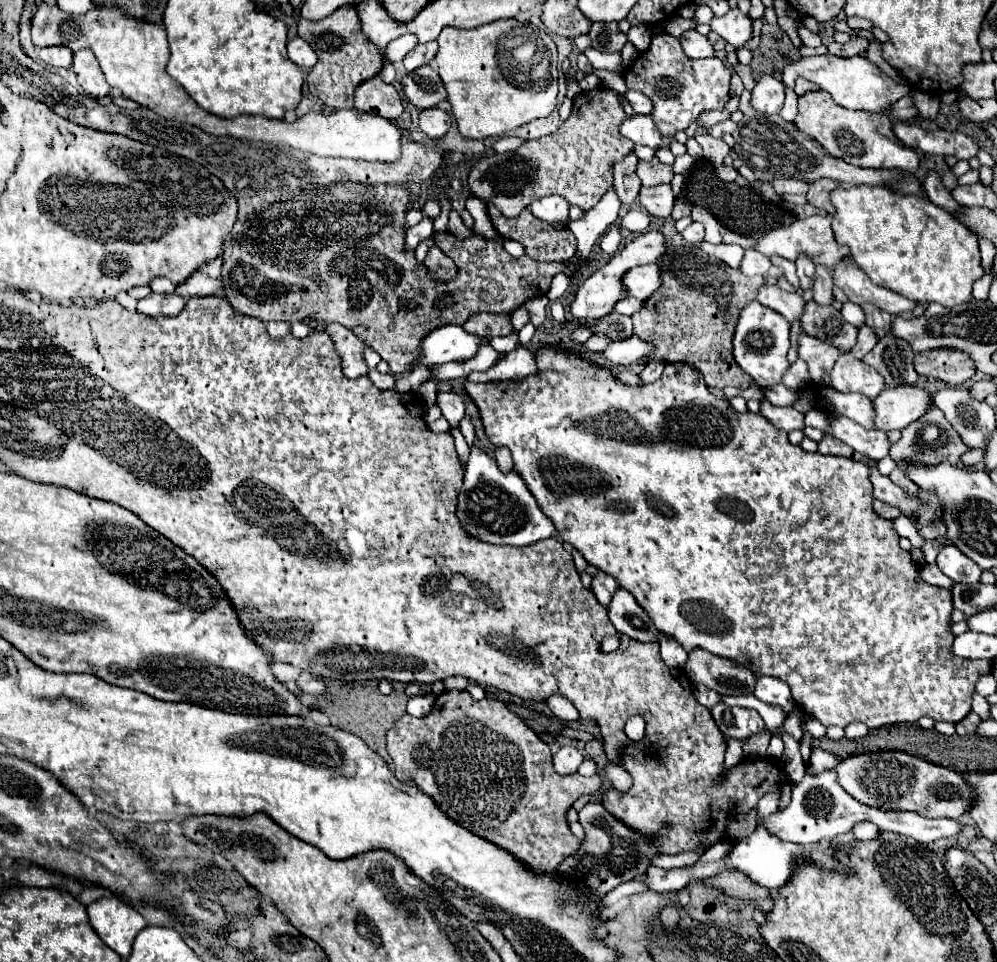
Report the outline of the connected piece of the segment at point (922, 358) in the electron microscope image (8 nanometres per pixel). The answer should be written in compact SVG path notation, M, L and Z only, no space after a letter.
M935 348L915 356L915 370L919 376L943 380L959 386L975 376L975 360L969 354L955 348Z

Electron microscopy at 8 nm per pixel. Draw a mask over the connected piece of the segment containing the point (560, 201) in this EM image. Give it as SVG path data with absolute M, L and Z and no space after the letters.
M547 196L547 198L539 198L535 200L529 210L539 218L545 220L549 224L557 224L563 222L565 226L569 224L569 202L563 196Z

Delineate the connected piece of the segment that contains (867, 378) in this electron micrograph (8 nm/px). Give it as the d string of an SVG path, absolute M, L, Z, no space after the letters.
M847 352L839 356L831 370L831 386L839 392L861 392L873 400L885 390L885 380L875 368Z

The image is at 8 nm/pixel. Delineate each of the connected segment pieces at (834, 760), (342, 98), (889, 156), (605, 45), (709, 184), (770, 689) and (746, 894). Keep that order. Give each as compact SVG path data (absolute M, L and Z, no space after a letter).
M815 748L811 752L811 757L809 761L810 772L815 775L827 770L827 768L835 768L841 758L835 756L835 754L827 754L827 752L822 749Z
M343 6L339 8L339 12L333 12L331 16L319 22L309 22L301 18L297 30L299 30L299 36L317 52L317 58L319 58L319 62L307 74L311 96L319 98L323 104L337 110L353 108L355 88L363 80L369 80L371 76L379 74L383 68L377 46L373 46L361 32L361 24L355 8L351 10L351 6Z
M817 90L799 98L799 112L795 118L797 128L807 136L815 138L825 152L835 158L841 158L853 166L861 168L901 168L903 172L915 174L919 168L919 156L913 148L907 148L893 134L893 122L885 114L865 112L865 110L847 110L833 102L829 92Z
M595 22L589 36L593 40L593 48L601 52L619 52L627 42L627 36L619 30L617 22Z
M699 158L695 160L691 172L687 174L687 188L685 188L685 196L691 204L703 206L707 208L721 226L739 232L739 234L757 234L757 232L766 232L785 224L791 224L795 220L795 216L791 212L787 212L785 208L781 208L778 204L767 201L759 192L755 192L749 186L739 186L735 182L723 182L715 172L713 166L709 164L709 160Z
M759 676L757 682L755 682L755 688L753 688L753 694L761 702L779 706L785 712L785 716L789 716L793 712L793 708L795 708L789 686L783 680L769 678L769 676Z
M723 870L717 876L701 880L709 888L717 888L723 894L737 898L737 900L747 900L747 902L757 902L757 900L769 900L769 888L753 882L745 872L739 870Z

